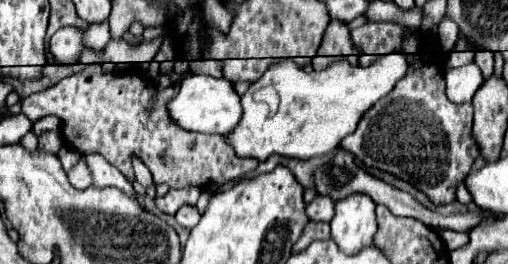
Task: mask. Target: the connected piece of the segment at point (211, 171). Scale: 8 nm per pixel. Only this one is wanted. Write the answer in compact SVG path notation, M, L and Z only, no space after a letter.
M94 63L50 89L24 97L22 113L32 123L46 115L58 117L62 121L60 135L66 147L70 145L70 149L80 155L100 153L130 183L134 183L132 157L138 157L150 169L156 185L166 183L170 189L182 189L186 185L204 189L210 183L220 187L226 181L238 181L258 167L256 159L236 159L222 135L192 135L168 123L164 103L168 103L176 91L178 83L156 91L156 85L138 73L116 77L114 73L104 73L100 63Z

